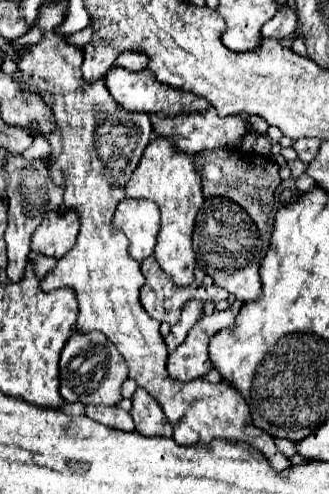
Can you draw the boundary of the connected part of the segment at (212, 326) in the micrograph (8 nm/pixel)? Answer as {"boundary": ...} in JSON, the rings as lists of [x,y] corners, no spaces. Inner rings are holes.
{"boundary":[[[214,311],[214,315],[202,317],[188,333],[186,341],[168,357],[168,373],[176,381],[192,381],[206,375],[212,369],[208,355],[208,341],[218,331],[234,325],[234,313]]]}

